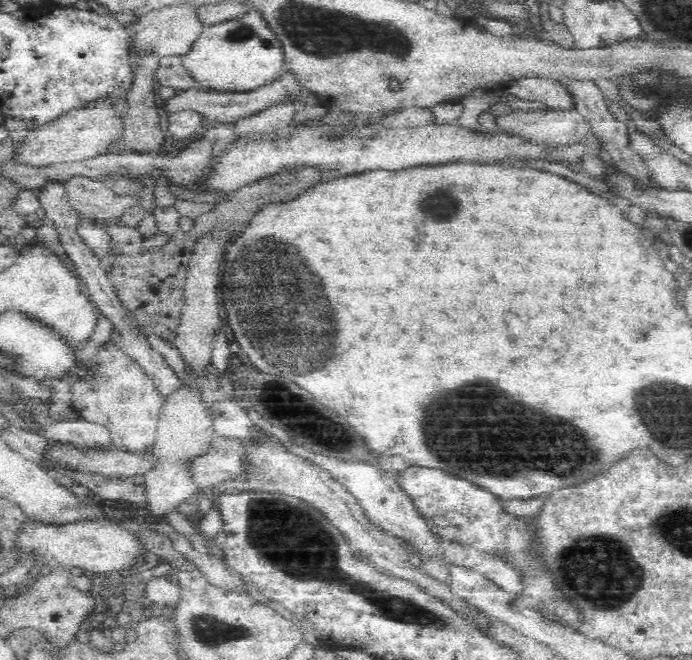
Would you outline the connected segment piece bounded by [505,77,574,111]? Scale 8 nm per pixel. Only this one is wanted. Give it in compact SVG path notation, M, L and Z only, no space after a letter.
M524 78L513 82L505 89L505 93L514 94L524 100L545 102L546 108L573 110L570 93L560 82L548 78Z

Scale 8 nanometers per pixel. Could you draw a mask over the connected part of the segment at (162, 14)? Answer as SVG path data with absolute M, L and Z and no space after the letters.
M172 4L159 10L154 10L145 16L129 20L127 27L131 33L133 56L139 55L144 49L151 50L162 57L174 57L186 54L194 41L202 36L206 30L205 23L201 21L198 4Z

